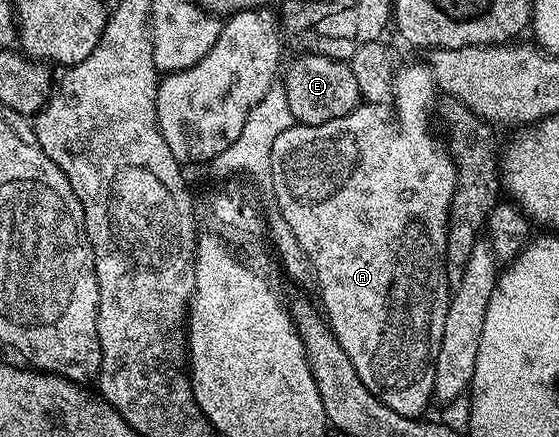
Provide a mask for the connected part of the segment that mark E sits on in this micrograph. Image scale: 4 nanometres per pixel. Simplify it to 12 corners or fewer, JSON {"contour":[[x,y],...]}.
{"contour":[[300,54],[282,76],[298,124],[360,107],[351,63]]}

